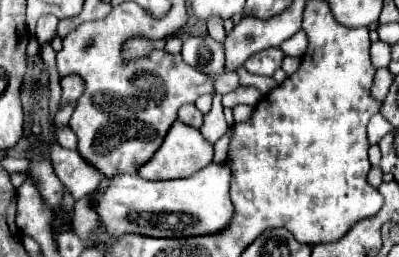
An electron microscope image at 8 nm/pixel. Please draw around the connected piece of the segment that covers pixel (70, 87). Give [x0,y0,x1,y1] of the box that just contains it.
[58,75,84,109]

